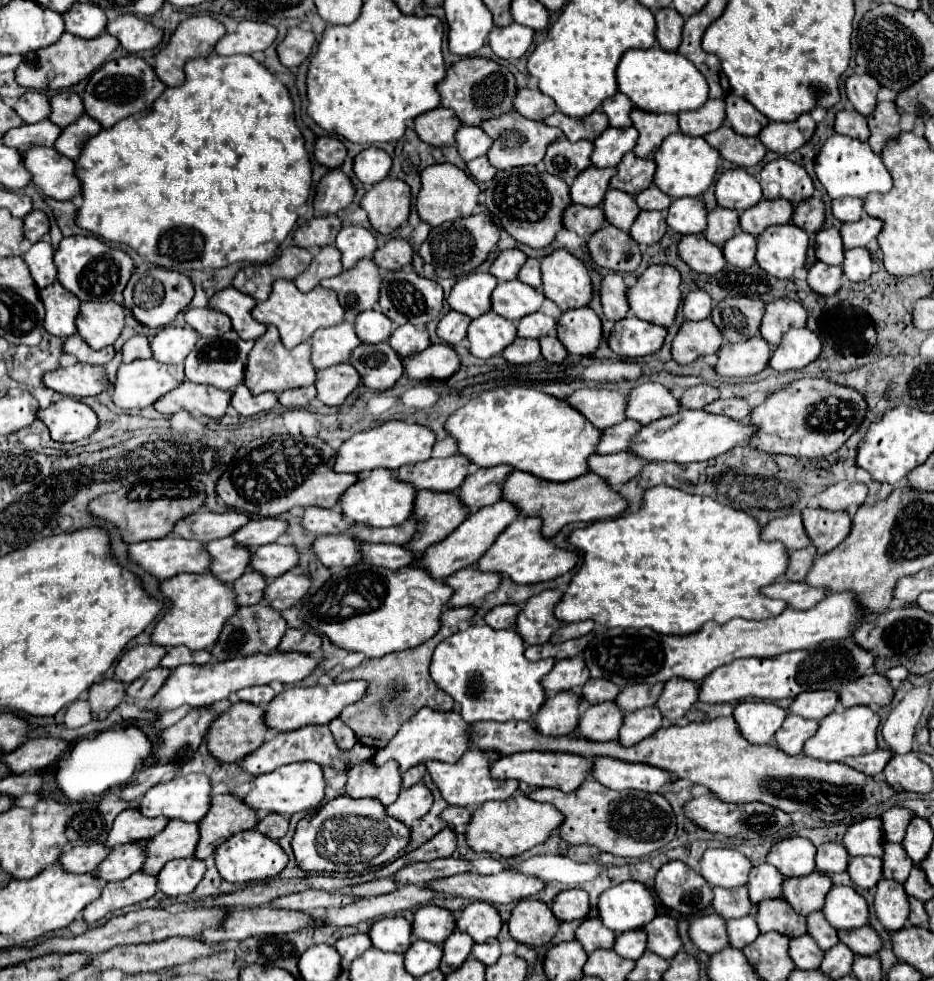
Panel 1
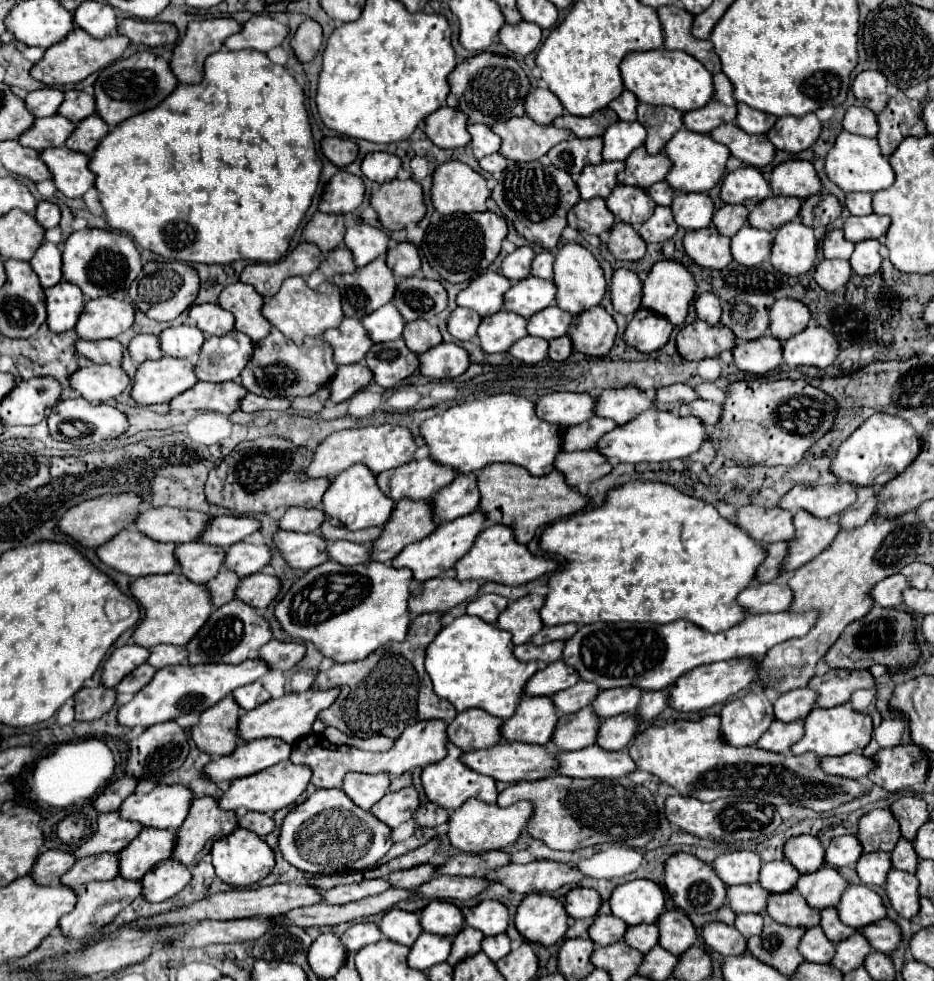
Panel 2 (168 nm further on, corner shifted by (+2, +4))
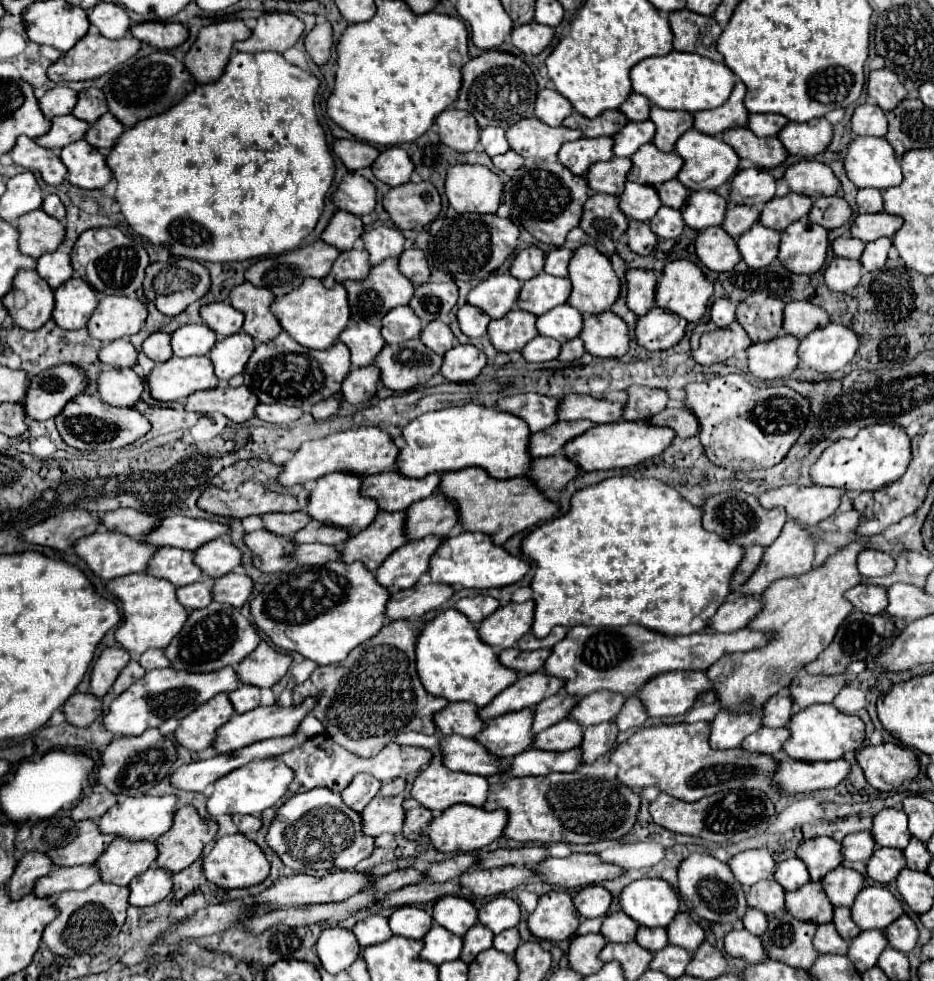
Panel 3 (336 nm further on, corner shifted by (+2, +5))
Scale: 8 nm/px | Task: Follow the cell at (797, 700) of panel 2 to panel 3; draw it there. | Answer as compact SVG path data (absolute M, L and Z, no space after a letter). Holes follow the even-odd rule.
M788 694L772 696L762 708L762 724L768 728L786 726L786 722L792 716L792 702L790 700L792 698Z

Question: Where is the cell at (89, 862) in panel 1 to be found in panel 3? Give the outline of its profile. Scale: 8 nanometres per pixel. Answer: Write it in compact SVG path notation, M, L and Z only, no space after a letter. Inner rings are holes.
M26 852L22 856L18 856L18 866L14 868L14 874L10 876L10 882L6 884L6 890L10 894L10 898L18 900L26 894L32 892L34 882L48 874L52 870L52 860L42 854L42 852Z

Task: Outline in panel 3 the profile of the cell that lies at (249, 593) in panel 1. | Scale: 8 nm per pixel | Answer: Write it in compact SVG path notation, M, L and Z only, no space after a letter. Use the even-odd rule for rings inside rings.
M202 580L202 582L194 582L190 586L182 586L176 590L176 598L182 606L194 610L194 608L204 608L212 602L212 584L214 580Z

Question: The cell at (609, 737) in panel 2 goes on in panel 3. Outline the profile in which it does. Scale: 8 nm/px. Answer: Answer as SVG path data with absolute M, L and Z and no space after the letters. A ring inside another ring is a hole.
M602 722L584 730L584 740L580 744L582 764L596 762L598 756L610 752L614 748L614 740L618 736L618 728L614 722Z

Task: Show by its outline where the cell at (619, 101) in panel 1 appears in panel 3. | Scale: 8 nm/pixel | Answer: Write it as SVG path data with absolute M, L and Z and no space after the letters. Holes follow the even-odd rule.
M632 92L628 96L628 100L622 104L622 112L628 116L628 120L634 120L634 122L640 122L640 120L646 120L650 116L650 100L642 94L636 94Z

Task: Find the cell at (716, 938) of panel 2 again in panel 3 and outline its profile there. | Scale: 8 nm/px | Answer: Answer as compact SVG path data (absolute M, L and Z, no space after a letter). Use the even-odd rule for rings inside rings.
M732 930L724 936L724 946L726 946L726 954L734 956L734 958L742 958L748 964L758 964L758 962L766 962L766 950L760 942L758 936L750 934L748 930Z

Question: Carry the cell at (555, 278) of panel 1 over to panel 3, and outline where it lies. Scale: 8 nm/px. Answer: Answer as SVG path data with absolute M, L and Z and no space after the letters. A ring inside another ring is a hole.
M580 246L572 260L570 260L570 280L572 280L572 294L568 298L568 304L578 308L582 314L602 314L606 310L612 310L614 302L620 296L620 278L616 276L608 256L598 252L594 246Z

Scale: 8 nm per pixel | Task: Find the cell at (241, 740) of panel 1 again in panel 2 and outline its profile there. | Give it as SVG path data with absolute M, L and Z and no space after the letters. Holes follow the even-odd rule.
M232 695L222 699L222 703L206 709L200 721L192 727L192 739L198 749L210 757L230 755L240 741L238 711L240 707Z

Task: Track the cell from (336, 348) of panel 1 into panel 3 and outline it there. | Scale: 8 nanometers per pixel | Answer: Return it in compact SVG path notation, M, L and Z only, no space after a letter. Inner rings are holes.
M358 322L356 326L348 326L340 334L340 340L350 348L352 364L358 368L374 364L374 358L386 344L380 334L380 328L368 322Z

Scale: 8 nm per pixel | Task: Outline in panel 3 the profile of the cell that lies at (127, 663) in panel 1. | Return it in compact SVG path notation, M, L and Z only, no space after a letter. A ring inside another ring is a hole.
M116 646L116 648L106 648L98 660L92 666L92 674L90 674L90 690L96 698L102 698L108 688L114 684L114 680L118 678L120 670L128 664L130 654Z

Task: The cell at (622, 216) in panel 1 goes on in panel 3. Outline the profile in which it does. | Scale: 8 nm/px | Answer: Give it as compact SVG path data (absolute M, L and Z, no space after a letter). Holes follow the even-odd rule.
M626 182L626 190L620 196L620 208L628 218L648 222L650 218L654 218L660 206L662 202L654 186Z

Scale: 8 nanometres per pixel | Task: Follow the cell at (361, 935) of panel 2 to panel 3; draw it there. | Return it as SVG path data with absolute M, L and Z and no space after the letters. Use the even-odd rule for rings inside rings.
M372 914L364 920L360 920L354 930L352 930L360 942L362 948L366 946L372 946L372 944L378 944L378 942L384 942L392 936L392 930L388 926L388 918L384 916L378 916L378 914Z

